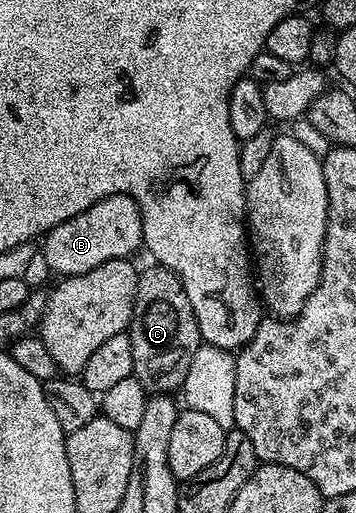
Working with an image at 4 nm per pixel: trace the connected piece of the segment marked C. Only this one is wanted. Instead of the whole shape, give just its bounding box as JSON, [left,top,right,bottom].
[127,267,203,394]

